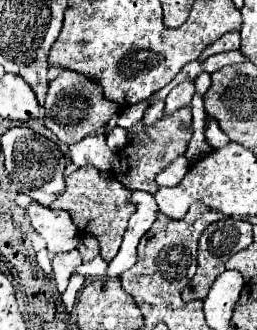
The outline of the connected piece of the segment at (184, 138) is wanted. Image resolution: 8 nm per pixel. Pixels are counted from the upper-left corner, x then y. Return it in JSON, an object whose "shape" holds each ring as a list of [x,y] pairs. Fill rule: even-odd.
{"shape":[[[185,106],[181,110],[177,110],[177,114],[173,114],[171,118],[161,118],[157,120],[153,126],[143,128],[143,124],[135,124],[133,128],[129,128],[129,142],[125,146],[123,152],[119,152],[121,158],[121,174],[117,174],[117,180],[123,182],[129,190],[147,190],[151,194],[157,192],[157,182],[155,182],[155,174],[161,172],[175,156],[185,154],[187,144],[191,140],[191,130],[181,132],[179,126],[191,122],[191,108]]]}

